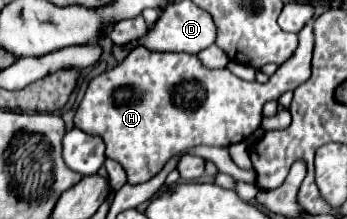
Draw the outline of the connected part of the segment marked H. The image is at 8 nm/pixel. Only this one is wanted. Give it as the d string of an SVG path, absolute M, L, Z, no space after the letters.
M307 23L299 31L299 45L295 55L287 63L279 65L269 83L249 83L233 75L229 69L207 69L203 63L189 53L157 53L147 47L135 47L129 55L113 69L101 73L89 81L83 101L75 113L75 127L87 135L101 137L105 143L105 157L117 161L131 185L145 183L155 177L165 163L191 147L197 145L215 145L229 147L247 139L261 123L261 109L265 101L279 99L285 91L293 91L311 77L311 51L313 51L313 23Z

